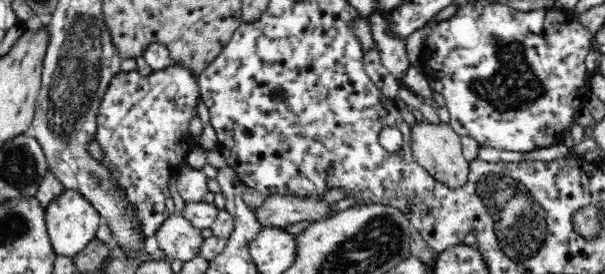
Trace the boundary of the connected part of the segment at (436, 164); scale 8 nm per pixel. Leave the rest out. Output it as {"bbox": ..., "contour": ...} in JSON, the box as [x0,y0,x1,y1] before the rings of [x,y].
{"bbox":[410,121,470,188],"contour":[[[428,121],[416,123],[411,128],[410,146],[414,159],[422,165],[437,182],[445,184],[448,188],[460,188],[468,182],[470,174],[469,160],[462,152],[461,137],[449,126],[440,122],[430,124]]]}

